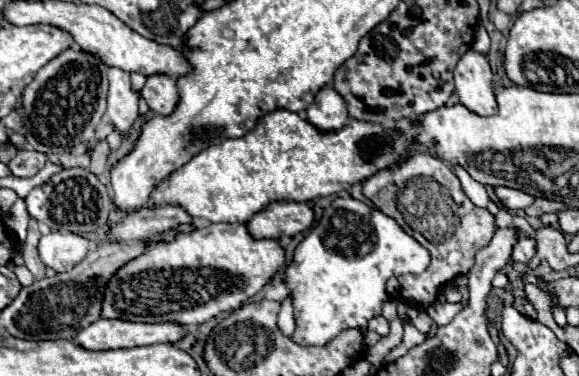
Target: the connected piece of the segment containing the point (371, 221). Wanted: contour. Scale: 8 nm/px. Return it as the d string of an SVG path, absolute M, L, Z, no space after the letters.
M354 198L334 200L330 208L324 210L322 218L310 230L310 234L296 246L292 264L284 270L284 284L290 290L296 318L296 330L292 334L292 340L302 346L326 346L328 342L332 342L332 338L348 328L366 330L368 322L374 316L382 314L382 304L388 300L388 278L400 274L420 274L428 268L428 264L428 250L422 248L412 236L408 236L396 224L396 220Z

